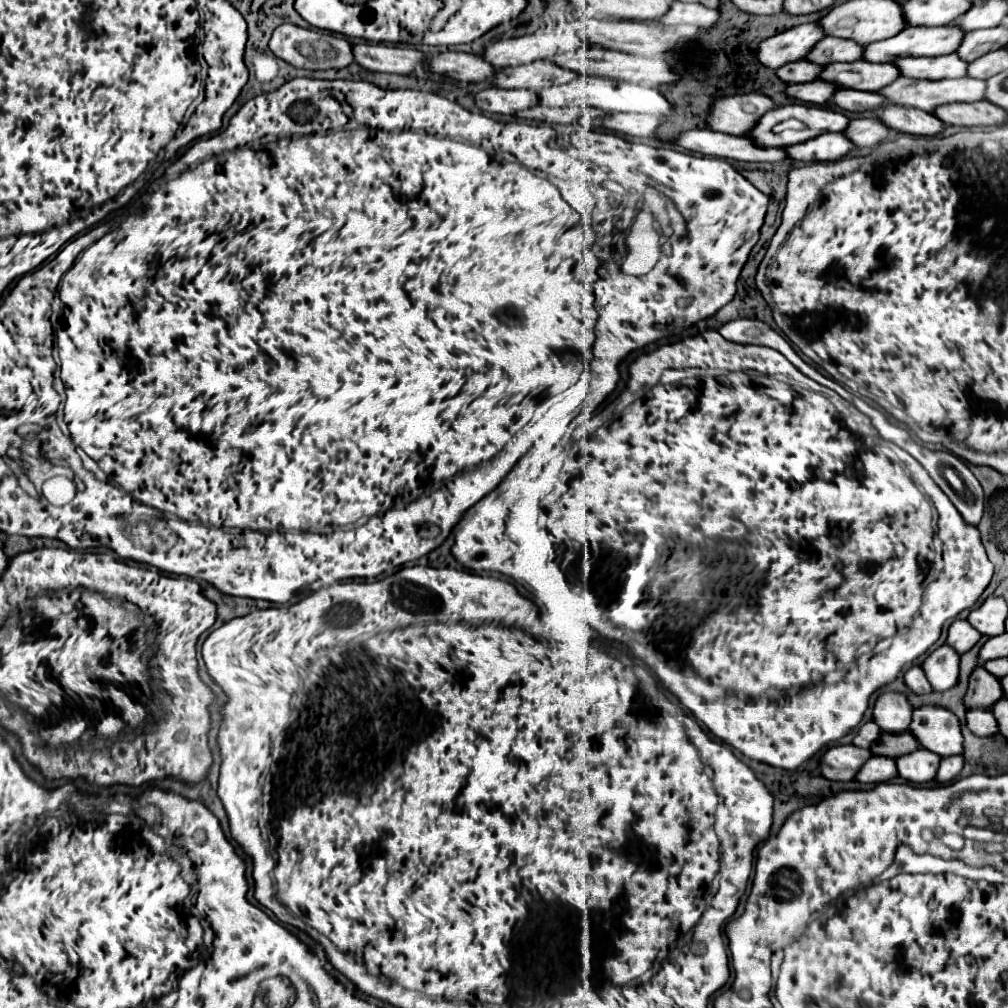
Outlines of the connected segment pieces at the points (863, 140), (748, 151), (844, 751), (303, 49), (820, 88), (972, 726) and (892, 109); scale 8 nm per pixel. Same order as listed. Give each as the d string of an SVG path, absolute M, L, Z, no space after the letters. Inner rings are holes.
M864 117L864 119L852 119L852 127L848 127L848 131L844 133L858 147L876 147L878 143L890 137L892 129L876 117L868 117L868 119Z
M712 129L686 131L684 135L680 135L676 143L682 145L684 149L698 151L702 155L748 161L748 163L778 163L788 159L784 147L758 147L748 137L726 135Z
M836 745L826 751L820 761L822 775L834 781L852 781L862 765L870 759L870 751L856 745Z
M284 23L284 25L276 27L276 31L270 39L270 49L278 59L282 59L294 67L304 67L304 69L344 69L354 63L354 53L352 53L350 41L334 37L332 33L302 29L292 23Z
M810 81L810 83L802 83L802 85L790 85L786 89L786 93L802 103L812 103L812 105L826 105L828 101L832 101L832 95L836 93L836 85L830 81Z
M970 709L966 713L966 721L968 721L968 729L974 733L974 735L994 735L998 733L998 721L994 717L994 713L990 709Z
M886 103L882 107L880 119L884 119L892 129L902 133L912 133L912 135L938 135L948 127L934 113L914 109L914 107L900 107L892 103Z

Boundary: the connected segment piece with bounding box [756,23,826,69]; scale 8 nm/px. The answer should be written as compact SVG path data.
M804 23L760 43L756 57L762 65L770 69L780 69L786 63L804 59L824 37L826 33L820 23Z

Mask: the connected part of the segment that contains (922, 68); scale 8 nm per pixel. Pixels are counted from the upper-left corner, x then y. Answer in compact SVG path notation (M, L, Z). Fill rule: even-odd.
M958 53L940 55L932 59L898 59L894 61L900 67L904 77L914 79L948 79L948 77L962 77L968 75L968 61L964 61Z

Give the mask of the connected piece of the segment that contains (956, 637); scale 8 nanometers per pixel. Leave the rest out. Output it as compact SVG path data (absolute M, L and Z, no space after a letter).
M958 619L950 625L948 629L948 645L952 645L960 655L970 651L978 641L980 641L980 633L966 621L966 619Z

